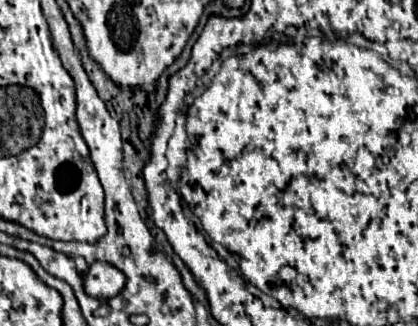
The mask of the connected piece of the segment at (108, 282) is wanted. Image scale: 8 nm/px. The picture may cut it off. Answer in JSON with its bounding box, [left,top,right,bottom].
[83,261,125,299]

